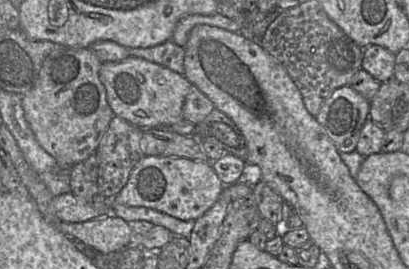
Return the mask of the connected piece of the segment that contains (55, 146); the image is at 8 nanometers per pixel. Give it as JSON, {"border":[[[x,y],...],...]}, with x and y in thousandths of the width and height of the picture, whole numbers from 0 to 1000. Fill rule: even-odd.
{"border":[[[149,175],[115,208],[83,316],[51,361],[61,446],[88,520],[152,628],[203,606],[235,565],[279,431],[242,290],[247,238],[220,178]]]}

